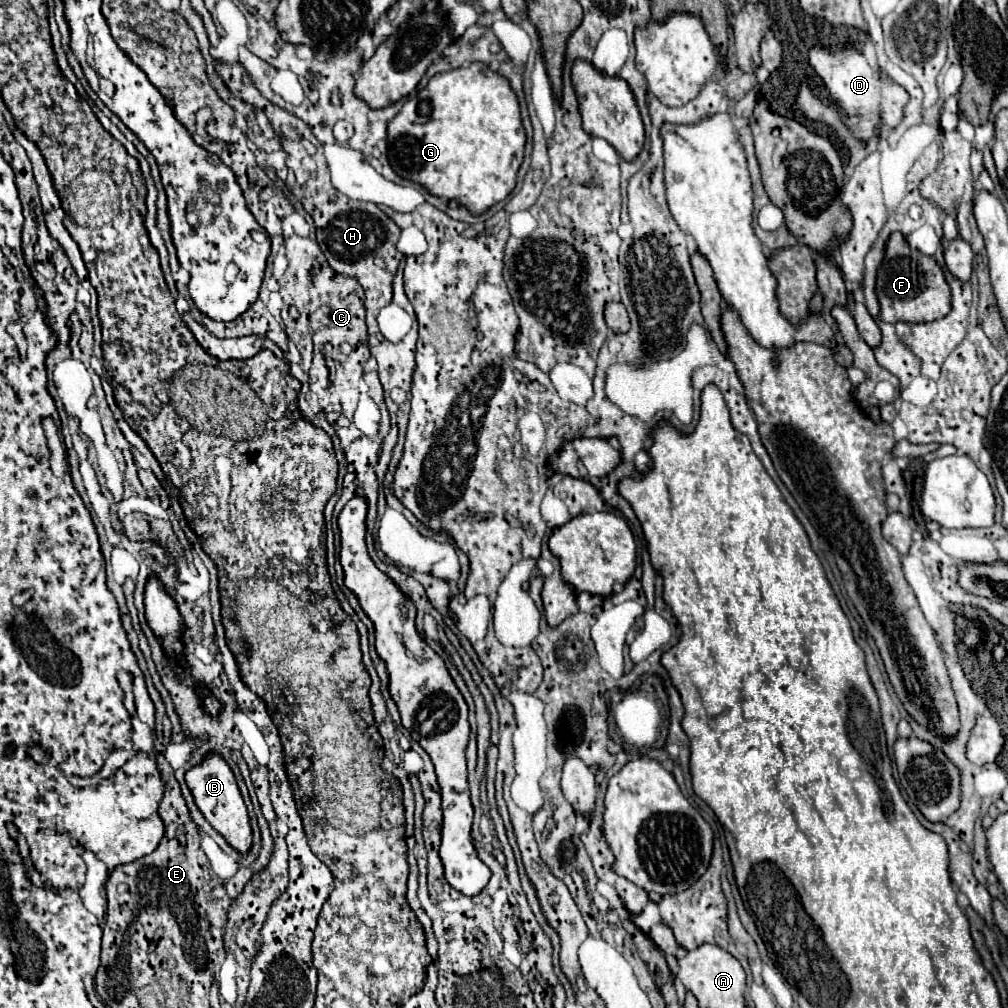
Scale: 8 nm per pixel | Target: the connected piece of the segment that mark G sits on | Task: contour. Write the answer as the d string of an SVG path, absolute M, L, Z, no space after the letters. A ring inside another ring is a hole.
M473 62L465 68L457 68L457 70L451 70L451 72L443 72L443 74L435 74L429 84L419 90L415 96L411 96L401 112L389 122L389 162L393 166L393 170L397 174L401 174L405 180L415 180L419 182L423 188L427 188L431 194L435 196L445 196L449 200L459 200L463 206L469 208L471 214L481 214L485 212L487 208L491 208L493 204L501 202L505 196L511 194L511 190L515 188L515 180L517 180L517 172L519 172L519 166L523 162L523 152L525 152L525 128L521 124L521 112L519 112L519 102L517 102L517 96L509 84L507 78L503 78L501 74L493 72L487 64L483 62Z

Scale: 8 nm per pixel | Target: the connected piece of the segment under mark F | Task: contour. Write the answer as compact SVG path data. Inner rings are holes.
M901 232L891 234L885 260L877 272L877 296L881 302L881 320L883 322L933 322L941 316L947 316L951 310L951 288L943 276L943 270L937 262L913 250Z

